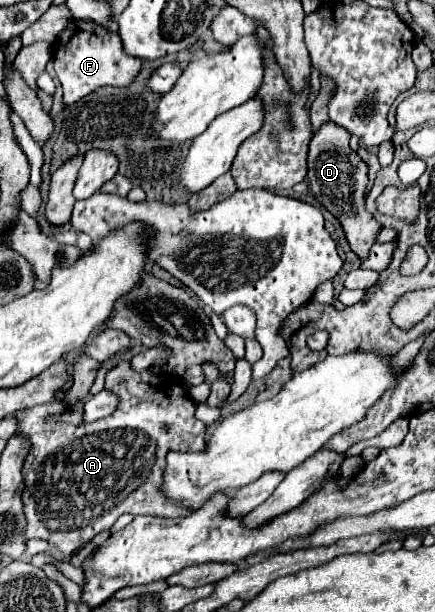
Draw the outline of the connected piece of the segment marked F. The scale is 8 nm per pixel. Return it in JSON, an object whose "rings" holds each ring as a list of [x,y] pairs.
{"rings":[[[71,21],[67,29],[59,33],[59,39],[55,43],[53,63],[55,63],[55,73],[63,87],[65,105],[71,105],[105,85],[127,87],[141,71],[141,61],[137,61],[135,57],[125,57],[117,33],[91,21]]]}

